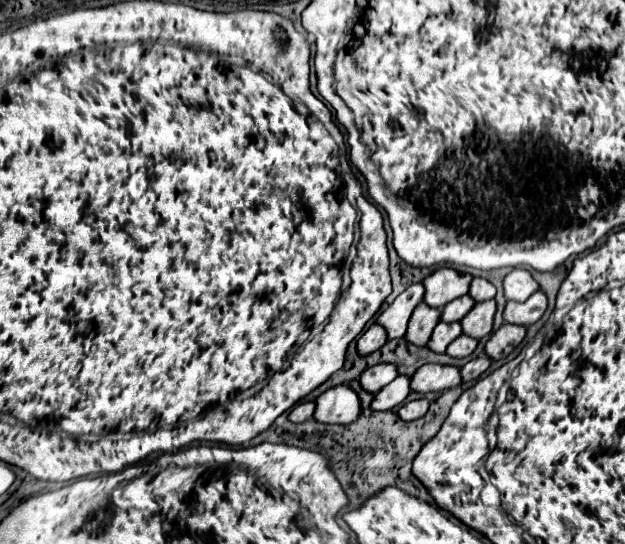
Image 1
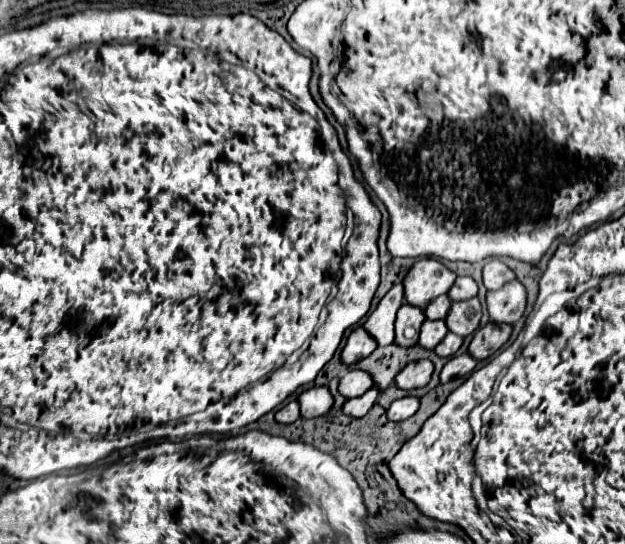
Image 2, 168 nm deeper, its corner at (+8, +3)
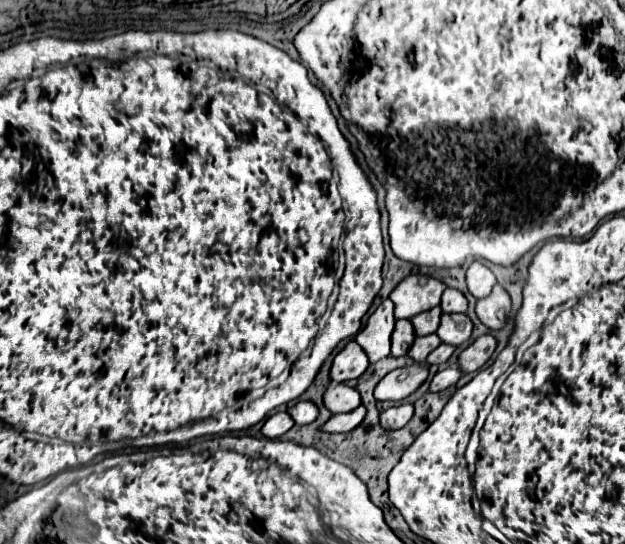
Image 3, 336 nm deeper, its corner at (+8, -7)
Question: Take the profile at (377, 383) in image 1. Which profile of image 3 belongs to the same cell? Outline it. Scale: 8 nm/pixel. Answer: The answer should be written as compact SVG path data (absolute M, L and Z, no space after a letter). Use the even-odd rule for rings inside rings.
M336 384L324 392L324 404L332 414L350 412L360 406L360 392L346 384Z

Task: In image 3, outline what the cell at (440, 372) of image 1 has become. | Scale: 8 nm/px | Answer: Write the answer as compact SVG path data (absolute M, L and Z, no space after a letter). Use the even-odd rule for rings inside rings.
M412 364L412 366L392 370L378 382L374 390L374 398L376 400L404 400L412 392L416 392L426 382L426 378L428 378L426 364Z

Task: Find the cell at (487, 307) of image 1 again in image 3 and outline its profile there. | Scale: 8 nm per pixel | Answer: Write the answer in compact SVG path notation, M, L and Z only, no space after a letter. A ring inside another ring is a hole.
M442 314L440 328L436 330L438 338L446 344L460 346L470 340L472 320L466 314Z

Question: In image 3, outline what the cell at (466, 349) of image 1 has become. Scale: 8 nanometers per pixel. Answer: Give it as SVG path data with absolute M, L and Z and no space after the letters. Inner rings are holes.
M440 344L428 358L426 358L426 362L428 364L444 364L444 362L448 362L448 358L454 354L454 346L450 346L450 344Z

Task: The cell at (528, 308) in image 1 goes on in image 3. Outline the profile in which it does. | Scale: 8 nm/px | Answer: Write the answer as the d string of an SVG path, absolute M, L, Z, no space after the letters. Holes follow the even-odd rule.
M496 284L494 290L492 290L492 294L488 298L478 300L478 304L476 304L476 316L490 330L500 330L500 328L506 326L510 308L512 308L512 302L510 302L508 292L502 286Z

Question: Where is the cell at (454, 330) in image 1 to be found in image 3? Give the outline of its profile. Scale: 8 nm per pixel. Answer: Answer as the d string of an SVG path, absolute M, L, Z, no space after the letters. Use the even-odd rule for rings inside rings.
M426 334L426 336L418 336L408 352L408 356L412 356L416 362L426 362L428 354L440 346L440 338L436 334Z

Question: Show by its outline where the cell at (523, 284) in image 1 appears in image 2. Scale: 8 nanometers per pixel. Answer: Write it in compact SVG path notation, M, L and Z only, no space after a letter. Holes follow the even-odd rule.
M488 260L482 270L482 280L484 280L486 290L496 290L500 288L500 284L514 280L514 272L506 268L506 264L502 264L500 260Z

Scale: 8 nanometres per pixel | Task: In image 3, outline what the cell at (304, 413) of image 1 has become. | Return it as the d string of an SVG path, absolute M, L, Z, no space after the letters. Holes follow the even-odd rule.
M276 412L276 414L272 414L272 416L264 422L262 434L264 434L266 438L280 438L280 436L286 434L292 426L294 426L294 420L292 420L292 416L290 416L288 412Z

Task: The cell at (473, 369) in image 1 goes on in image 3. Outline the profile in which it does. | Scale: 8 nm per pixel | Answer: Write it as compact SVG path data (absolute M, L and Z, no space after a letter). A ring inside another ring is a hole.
M446 368L434 376L434 382L430 382L430 392L442 392L448 386L454 386L462 378L460 368Z

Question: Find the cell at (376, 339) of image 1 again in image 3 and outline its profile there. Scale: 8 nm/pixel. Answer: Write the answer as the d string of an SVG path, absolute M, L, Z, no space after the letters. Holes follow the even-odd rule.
M352 340L344 346L342 352L336 354L334 362L332 362L332 370L330 370L330 378L334 382L346 382L352 378L358 378L366 368L368 368L368 356L364 354L364 350Z

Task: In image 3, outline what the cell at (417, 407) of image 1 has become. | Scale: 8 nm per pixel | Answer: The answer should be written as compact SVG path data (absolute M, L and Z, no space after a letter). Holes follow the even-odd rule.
M402 404L402 406L392 406L380 414L380 424L384 430L400 430L410 422L414 414L412 404Z

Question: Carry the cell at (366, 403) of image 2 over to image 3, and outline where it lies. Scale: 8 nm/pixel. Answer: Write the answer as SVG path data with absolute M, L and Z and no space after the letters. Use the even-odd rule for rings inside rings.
M358 406L352 412L344 412L344 414L332 414L332 418L322 426L324 432L350 432L354 430L362 420L366 418L366 408Z

